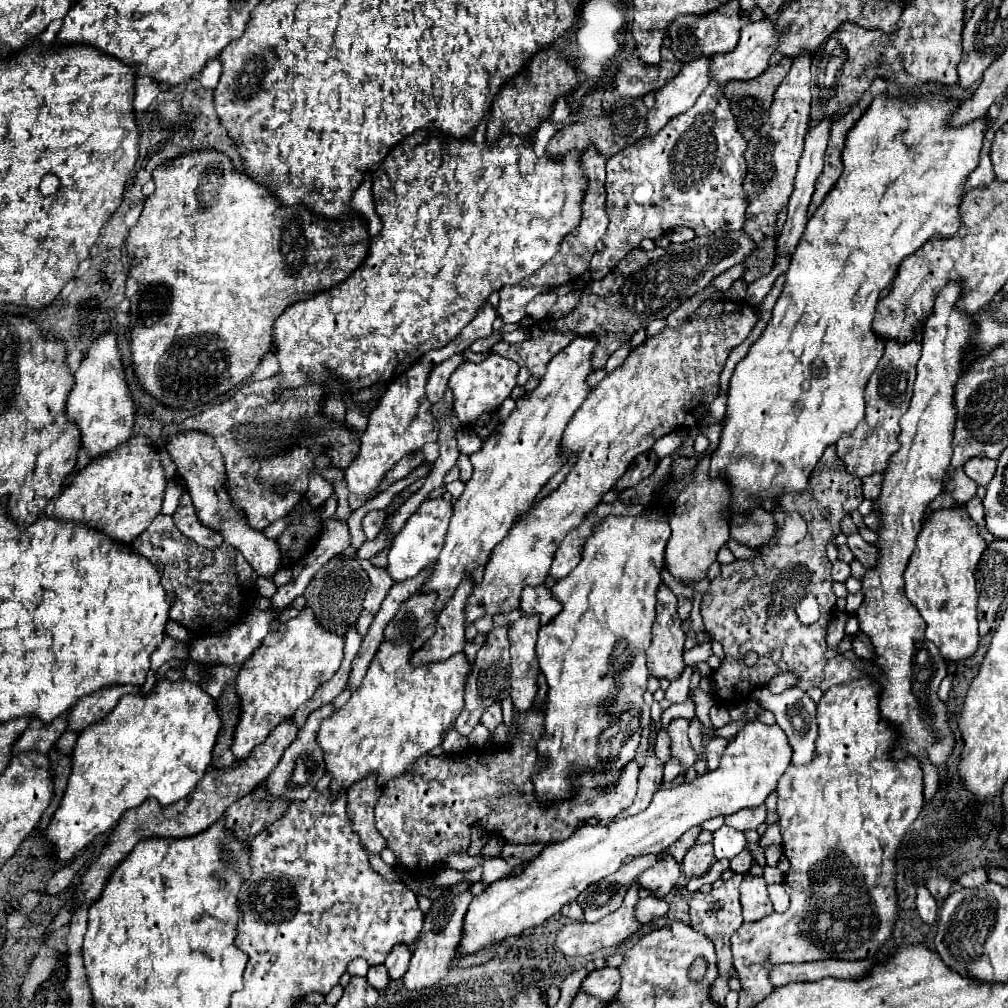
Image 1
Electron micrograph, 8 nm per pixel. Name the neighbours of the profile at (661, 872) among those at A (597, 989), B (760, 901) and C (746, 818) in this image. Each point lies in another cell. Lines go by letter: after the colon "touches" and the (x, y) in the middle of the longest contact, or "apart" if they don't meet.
A: apart
B: apart
C: apart

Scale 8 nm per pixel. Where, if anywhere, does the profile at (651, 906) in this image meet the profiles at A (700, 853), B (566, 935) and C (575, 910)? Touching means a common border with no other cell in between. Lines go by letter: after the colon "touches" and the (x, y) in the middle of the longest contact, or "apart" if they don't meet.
A: apart
B: touches (634, 914)
C: apart

